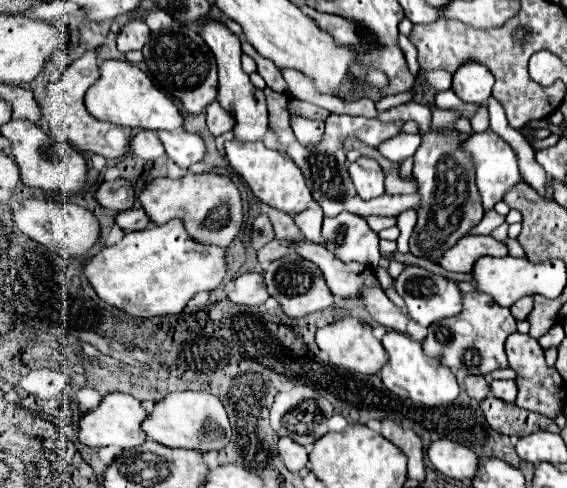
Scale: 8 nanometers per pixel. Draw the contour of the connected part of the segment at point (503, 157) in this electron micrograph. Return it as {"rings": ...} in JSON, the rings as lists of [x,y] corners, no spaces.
{"rings":[[[482,132],[482,134],[472,134],[464,144],[462,150],[466,148],[466,152],[472,156],[472,164],[476,170],[476,186],[482,198],[482,206],[484,210],[492,210],[494,204],[498,200],[502,200],[504,192],[508,192],[516,182],[522,180],[520,172],[518,172],[518,164],[516,164],[516,154],[514,150],[494,132]]]}

